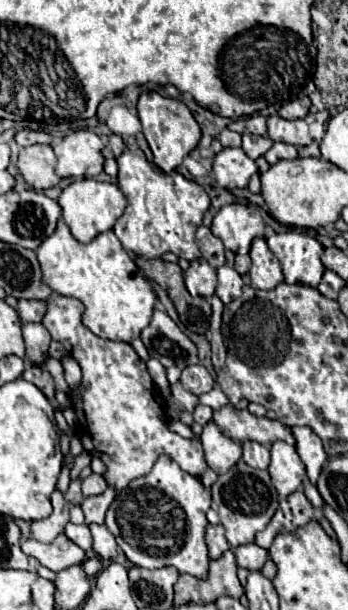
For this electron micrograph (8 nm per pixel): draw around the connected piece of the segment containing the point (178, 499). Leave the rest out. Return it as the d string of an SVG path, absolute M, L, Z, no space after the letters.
M160 456L150 476L132 480L122 492L116 494L114 504L110 504L106 512L106 526L134 566L174 566L180 574L206 580L210 566L208 546L204 542L208 508L210 492L202 488L200 480L182 472L168 456Z

